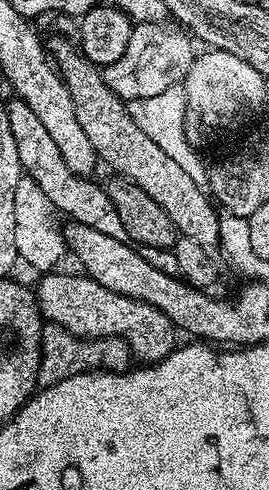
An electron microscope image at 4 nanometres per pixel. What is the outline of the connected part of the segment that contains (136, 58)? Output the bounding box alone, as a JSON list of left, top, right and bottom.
[102,22,195,102]

